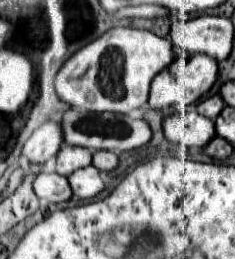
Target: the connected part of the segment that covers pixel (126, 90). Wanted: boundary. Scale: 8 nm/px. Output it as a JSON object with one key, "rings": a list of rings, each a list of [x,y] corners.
{"rings":[[[113,27],[95,41],[81,47],[63,63],[55,77],[55,91],[59,99],[71,107],[81,107],[93,113],[129,113],[147,103],[151,79],[173,59],[173,45],[155,33],[133,27]]]}

